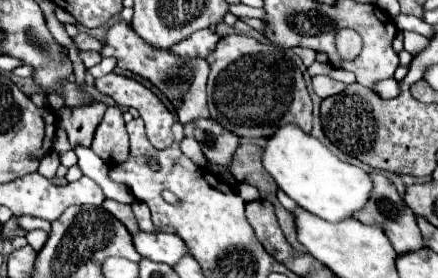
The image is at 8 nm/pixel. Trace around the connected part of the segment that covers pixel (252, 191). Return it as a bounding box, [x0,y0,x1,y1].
[237,184,259,202]

